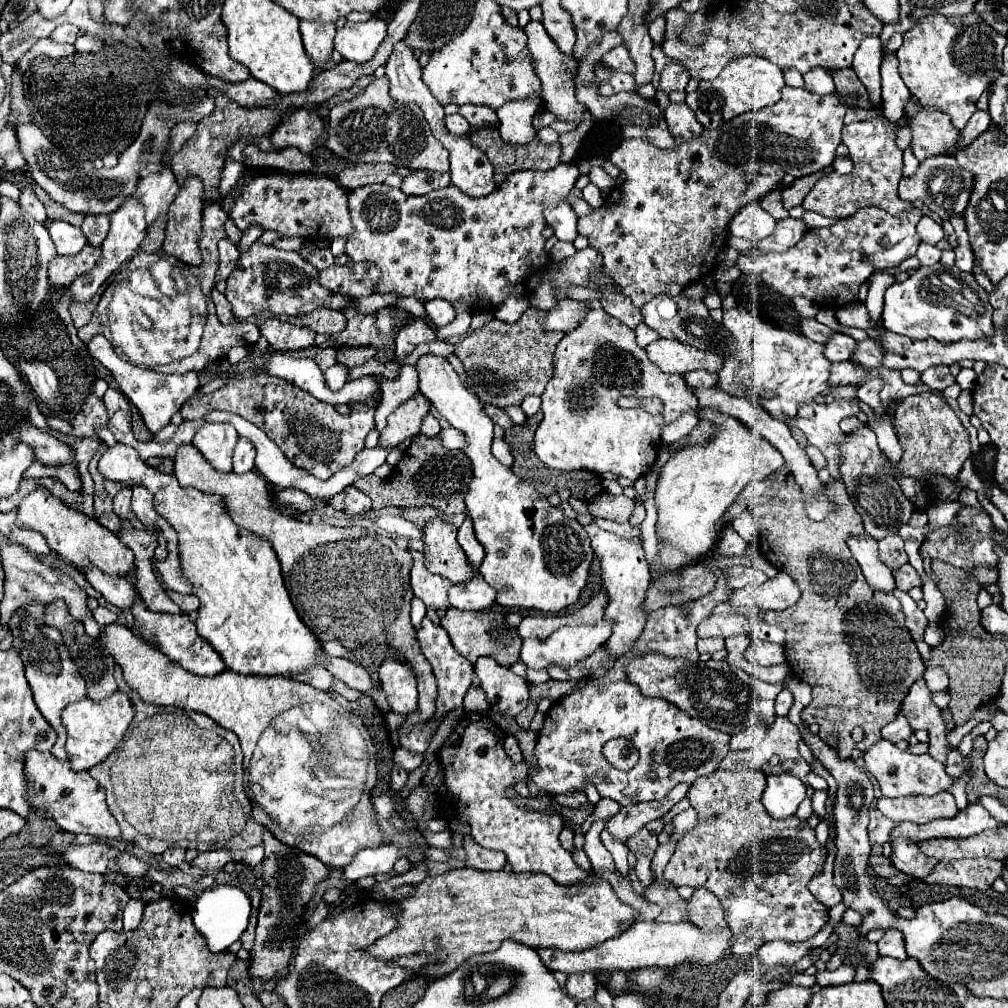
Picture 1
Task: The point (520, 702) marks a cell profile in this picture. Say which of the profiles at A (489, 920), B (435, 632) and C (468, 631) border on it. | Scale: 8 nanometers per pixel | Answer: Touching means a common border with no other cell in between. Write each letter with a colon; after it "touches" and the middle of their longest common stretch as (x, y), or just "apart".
A: apart
B: touches (473, 672)
C: touches (492, 658)

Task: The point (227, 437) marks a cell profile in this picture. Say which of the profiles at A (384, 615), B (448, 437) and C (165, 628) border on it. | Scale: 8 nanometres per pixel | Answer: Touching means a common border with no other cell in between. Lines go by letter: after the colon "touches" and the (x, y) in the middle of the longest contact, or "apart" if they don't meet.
A: touches (207, 461)
B: apart
C: apart

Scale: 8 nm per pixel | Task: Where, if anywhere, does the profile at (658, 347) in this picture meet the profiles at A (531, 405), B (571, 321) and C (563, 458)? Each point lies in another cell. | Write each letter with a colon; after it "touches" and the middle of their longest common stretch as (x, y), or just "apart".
A: apart
B: apart
C: touches (658, 365)

